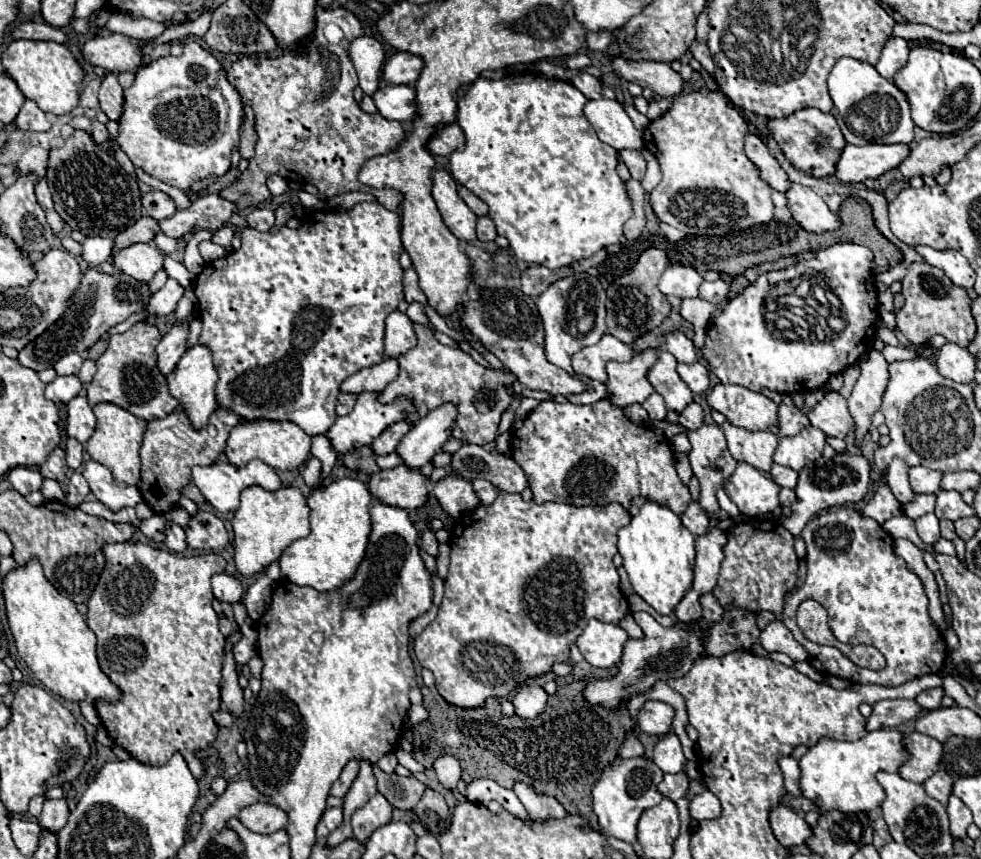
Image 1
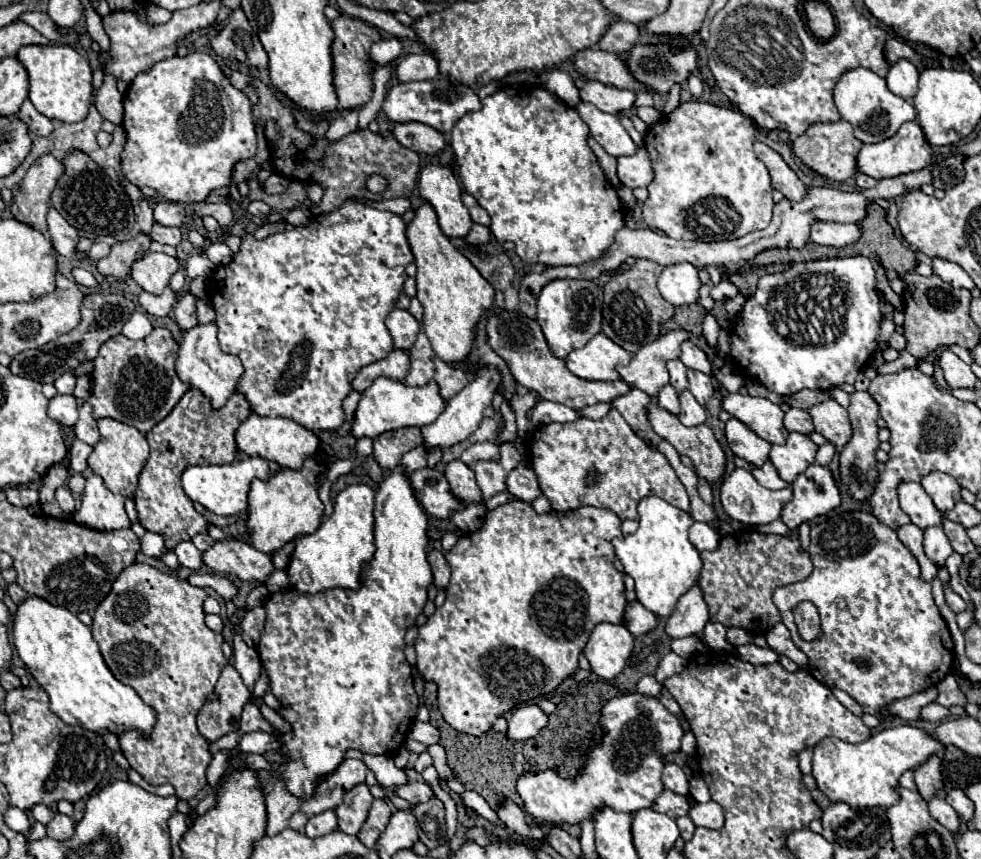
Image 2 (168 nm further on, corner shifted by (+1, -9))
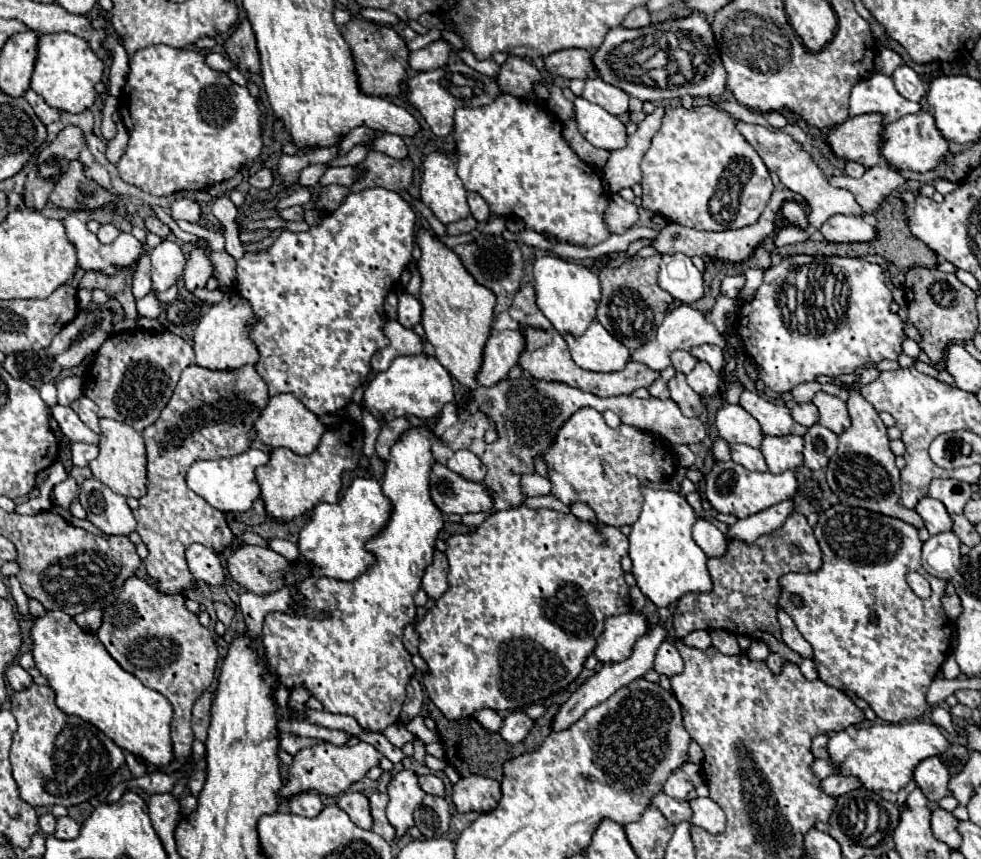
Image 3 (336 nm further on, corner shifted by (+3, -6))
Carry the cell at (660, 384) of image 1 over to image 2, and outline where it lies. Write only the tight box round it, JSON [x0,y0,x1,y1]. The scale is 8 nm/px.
[666,359,688,393]

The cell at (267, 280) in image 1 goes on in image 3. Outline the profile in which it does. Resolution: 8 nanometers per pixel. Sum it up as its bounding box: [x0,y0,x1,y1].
[236,188,416,416]

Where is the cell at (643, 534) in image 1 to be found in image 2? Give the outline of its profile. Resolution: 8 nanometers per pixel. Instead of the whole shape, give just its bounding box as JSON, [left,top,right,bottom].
[612,497,702,619]

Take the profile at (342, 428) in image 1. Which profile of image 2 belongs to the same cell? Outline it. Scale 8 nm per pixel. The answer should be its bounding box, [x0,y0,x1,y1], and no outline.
[350,377,444,439]

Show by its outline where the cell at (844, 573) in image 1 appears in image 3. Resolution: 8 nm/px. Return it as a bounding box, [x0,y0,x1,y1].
[778,504,954,722]

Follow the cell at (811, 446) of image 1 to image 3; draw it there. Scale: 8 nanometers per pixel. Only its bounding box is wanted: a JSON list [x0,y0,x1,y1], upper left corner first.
[760,436,802,474]

